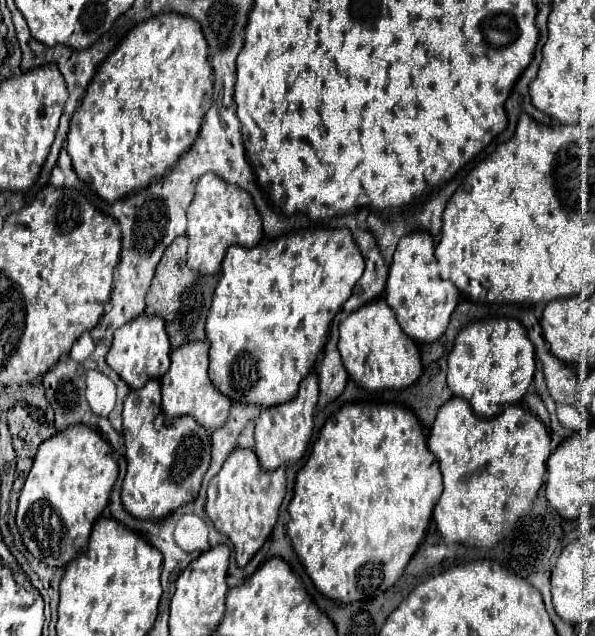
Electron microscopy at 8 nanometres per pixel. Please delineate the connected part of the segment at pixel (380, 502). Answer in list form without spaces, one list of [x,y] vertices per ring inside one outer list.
[[[351,402],[345,404],[337,414],[333,414],[325,426],[319,432],[317,442],[311,448],[311,456],[305,462],[305,466],[297,472],[297,482],[295,482],[295,494],[293,500],[289,504],[289,522],[287,522],[287,534],[291,538],[293,550],[299,556],[299,560],[303,562],[309,578],[313,580],[313,584],[317,586],[317,590],[331,598],[331,600],[339,600],[343,604],[349,602],[357,602],[357,600],[369,600],[375,598],[379,592],[389,590],[403,574],[407,562],[411,560],[411,556],[415,554],[415,550],[419,548],[423,536],[425,536],[425,528],[431,522],[431,514],[433,508],[443,492],[443,474],[439,470],[439,464],[435,460],[435,456],[429,452],[427,448],[427,438],[423,434],[423,426],[417,418],[417,414],[403,406],[403,404],[371,404],[371,402]]]

